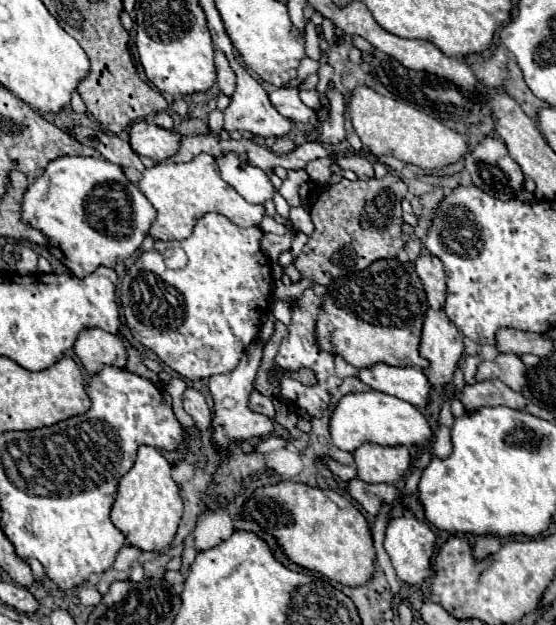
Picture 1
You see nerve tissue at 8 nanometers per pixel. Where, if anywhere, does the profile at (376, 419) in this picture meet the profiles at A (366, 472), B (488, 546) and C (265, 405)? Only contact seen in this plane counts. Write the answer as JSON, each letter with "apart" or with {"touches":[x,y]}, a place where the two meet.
{"A":{"touches":[381,445]},"B":"apart","C":"apart"}

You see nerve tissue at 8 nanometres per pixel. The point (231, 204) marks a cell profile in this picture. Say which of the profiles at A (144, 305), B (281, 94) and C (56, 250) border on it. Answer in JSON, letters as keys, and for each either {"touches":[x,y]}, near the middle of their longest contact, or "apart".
{"A":{"touches":[222,215]},"B":"apart","C":{"touches":[150,203]}}

